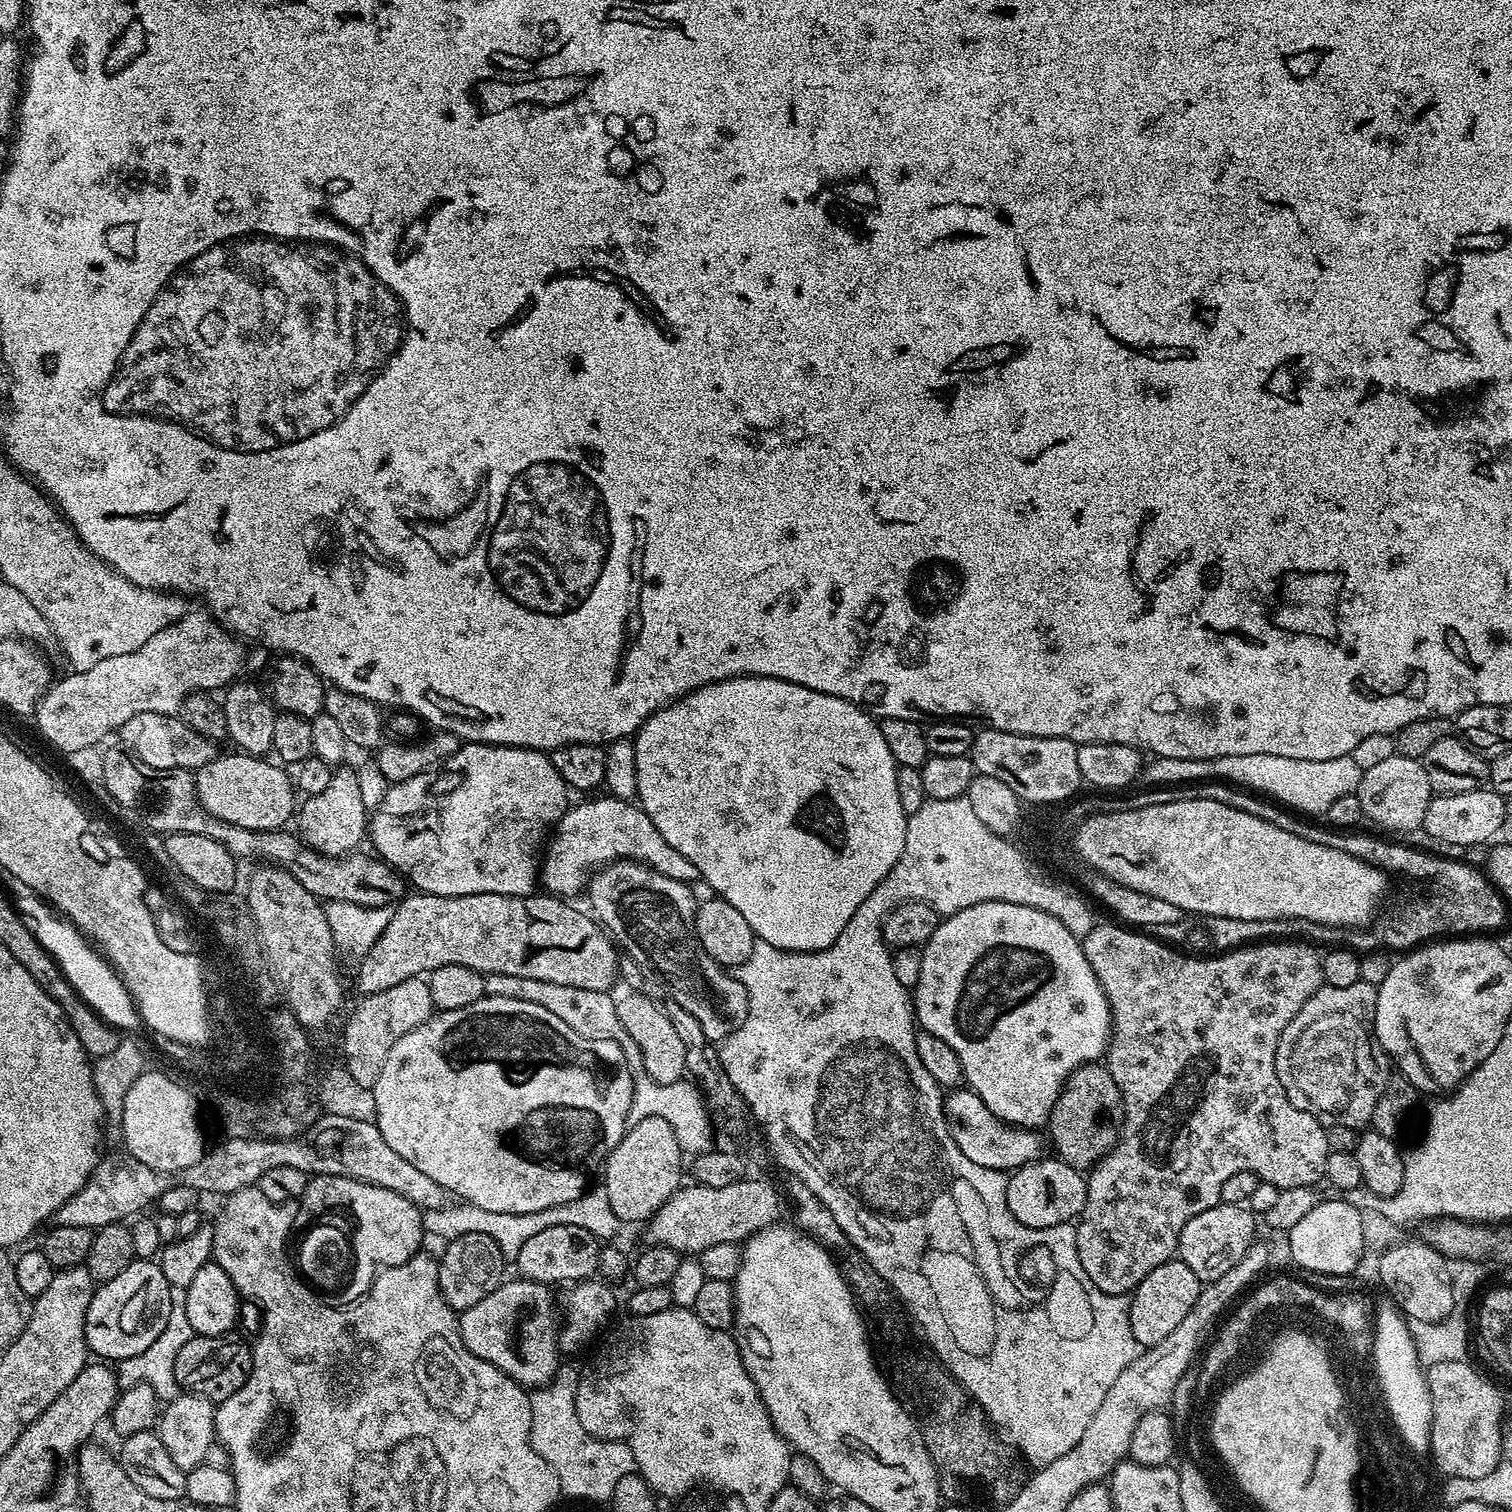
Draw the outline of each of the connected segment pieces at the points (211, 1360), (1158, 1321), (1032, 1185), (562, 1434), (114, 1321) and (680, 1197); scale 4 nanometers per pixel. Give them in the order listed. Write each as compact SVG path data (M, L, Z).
M193 1335L182 1350L178 1350L178 1358L174 1358L174 1378L180 1383L185 1393L194 1396L205 1396L207 1400L219 1402L230 1398L234 1390L238 1390L252 1373L252 1348L240 1340L232 1340L226 1336Z
M1179 1258L1167 1260L1162 1266L1150 1270L1146 1278L1134 1289L1130 1296L1128 1313L1130 1314L1130 1330L1134 1330L1134 1338L1141 1349L1153 1348L1162 1338L1167 1338L1178 1327L1178 1322L1190 1314L1190 1306L1198 1298L1202 1282Z
M1059 1158L1036 1160L1032 1164L1015 1169L1008 1176L1006 1206L1010 1206L1010 1214L1018 1218L1022 1226L1049 1228L1059 1224L1072 1224L1083 1210L1087 1197L1087 1179Z
M564 1363L557 1369L552 1381L536 1388L530 1395L531 1445L551 1466L559 1478L560 1491L567 1497L604 1503L611 1499L614 1487L626 1474L635 1472L634 1454L624 1443L616 1440L597 1440L582 1428L576 1408L579 1369Z
M135 1259L122 1270L115 1278L110 1278L106 1283L99 1285L90 1298L90 1310L86 1310L86 1342L88 1351L93 1357L104 1362L119 1362L142 1354L162 1330L166 1330L170 1318L170 1284L166 1282L166 1274L162 1274L159 1263L155 1259Z
M741 1178L732 1185L711 1188L695 1182L685 1183L669 1198L663 1206L647 1221L644 1232L644 1244L658 1248L669 1248L681 1254L699 1254L710 1246L722 1246L723 1244L739 1245L741 1242L753 1236L758 1230L768 1227L777 1219L780 1212L780 1200L782 1196L777 1193L764 1180L748 1180Z

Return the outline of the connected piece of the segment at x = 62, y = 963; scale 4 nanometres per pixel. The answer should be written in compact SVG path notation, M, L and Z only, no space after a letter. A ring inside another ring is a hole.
M8 876L7 895L20 917L23 924L28 926L35 934L36 941L46 949L56 960L56 964L63 971L68 984L75 989L108 1024L117 1030L128 1030L140 1024L136 1004L119 973L113 965L87 940L82 932L69 921L60 917L41 897L28 888L21 880Z

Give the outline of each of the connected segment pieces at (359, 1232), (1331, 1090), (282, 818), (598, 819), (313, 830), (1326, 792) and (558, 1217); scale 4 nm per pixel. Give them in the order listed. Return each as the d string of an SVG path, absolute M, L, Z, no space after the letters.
M312 1176L298 1201L295 1223L302 1226L315 1220L318 1214L344 1209L354 1221L354 1241L360 1255L369 1261L372 1259L376 1266L393 1268L421 1251L423 1244L420 1243L424 1240L421 1209L402 1198L402 1194L394 1194L394 1190L386 1190L377 1184L363 1184L347 1176Z
M1362 980L1354 982L1352 986L1327 985L1317 990L1304 1003L1302 1010L1294 1014L1286 1030L1282 1030L1282 1038L1276 1051L1278 1082L1282 1082L1282 1090L1291 1104L1298 1106L1298 1110L1310 1114L1329 1129L1346 1127L1360 1130L1371 1125L1371 1115L1386 1090L1390 1077L1390 1061L1384 1049L1377 1045L1374 1035L1376 990L1376 986Z
M220 754L216 760L204 765L195 773L196 797L200 805L213 816L227 824L237 824L249 828L251 832L270 832L285 827L288 819L293 819L293 781L279 763L259 755Z
M607 794L601 795L601 800L588 800L585 804L573 803L564 817L556 824L550 839L546 844L546 851L542 856L542 884L549 893L561 898L572 898L568 896L581 895L585 887L586 879L597 866L603 866L617 860L634 860L654 868L656 871L666 874L666 878L695 882L700 879L698 866L686 858L686 854L678 854L662 834L658 834L658 826L650 822L650 818L643 808L627 800L617 800L616 797Z
M340 766L333 771L330 784L320 794L308 796L305 804L298 808L302 839L309 848L324 856L343 856L351 853L366 836L366 809L362 802L362 793L358 788L358 778L352 768Z
M1240 754L1240 755L1224 755L1214 759L1180 759L1180 758L1162 758L1161 756L1153 757L1143 767L1141 771L1141 779L1146 780L1150 786L1182 786L1185 784L1194 784L1197 782L1210 782L1219 780L1231 785L1244 786L1246 790L1270 797L1277 803L1283 804L1285 807L1293 811L1306 812L1308 814L1324 814L1328 808L1344 795L1355 793L1357 786L1360 785L1363 776L1363 767L1359 765L1356 758L1351 756L1343 756L1336 759L1294 759L1284 758L1282 755L1272 754Z
M585 1190L574 1202L559 1204L553 1208L547 1208L541 1212L531 1212L526 1218L526 1222L496 1222L491 1224L489 1213L474 1210L467 1202L457 1203L457 1208L452 1212L452 1224L456 1230L468 1230L474 1232L485 1232L500 1247L500 1252L504 1255L505 1261L514 1262L518 1258L518 1250L522 1250L522 1242L526 1238L534 1238L538 1230L546 1230L546 1226L582 1226L582 1230L590 1230L590 1234L597 1236L601 1242L608 1242L608 1239L622 1228L622 1222L610 1210L610 1198L606 1198L603 1190Z

